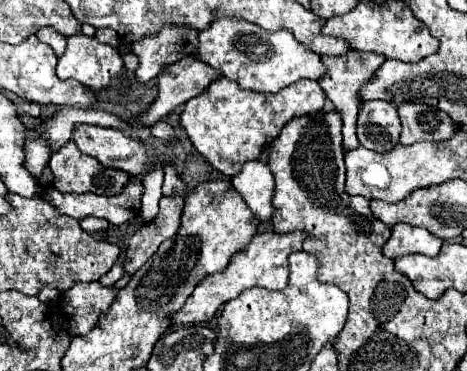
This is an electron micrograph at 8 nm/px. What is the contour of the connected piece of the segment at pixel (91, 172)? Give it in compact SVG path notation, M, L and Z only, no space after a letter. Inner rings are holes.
M74 141L52 155L50 169L54 173L54 187L62 193L90 191L96 195L114 195L120 193L130 179L128 173L102 167L94 157L80 153Z

